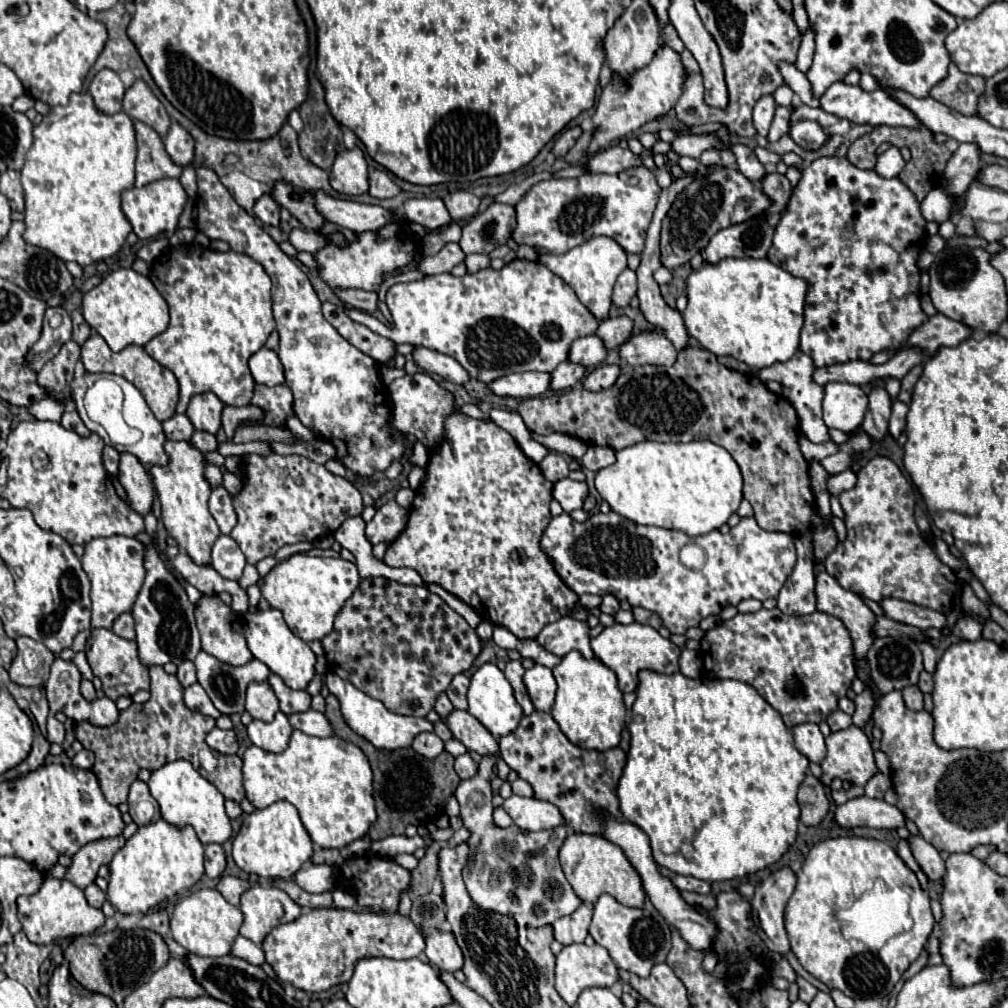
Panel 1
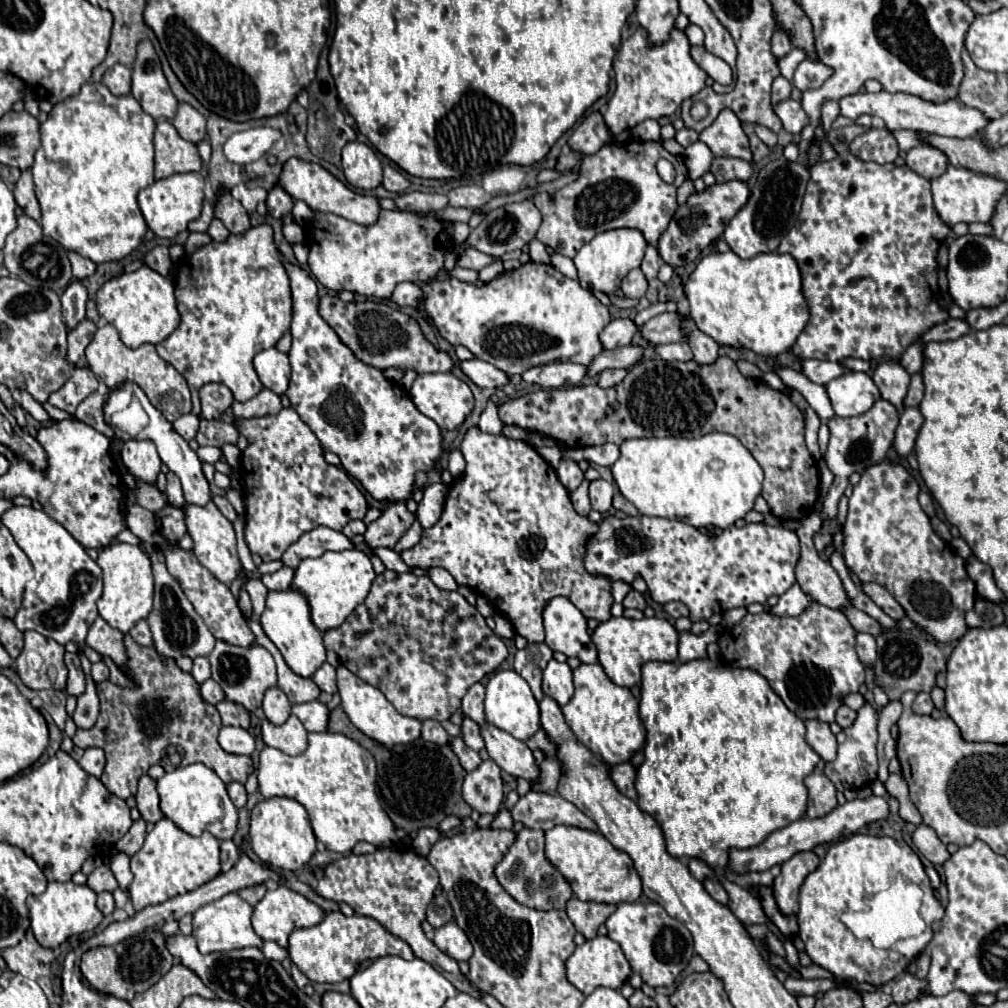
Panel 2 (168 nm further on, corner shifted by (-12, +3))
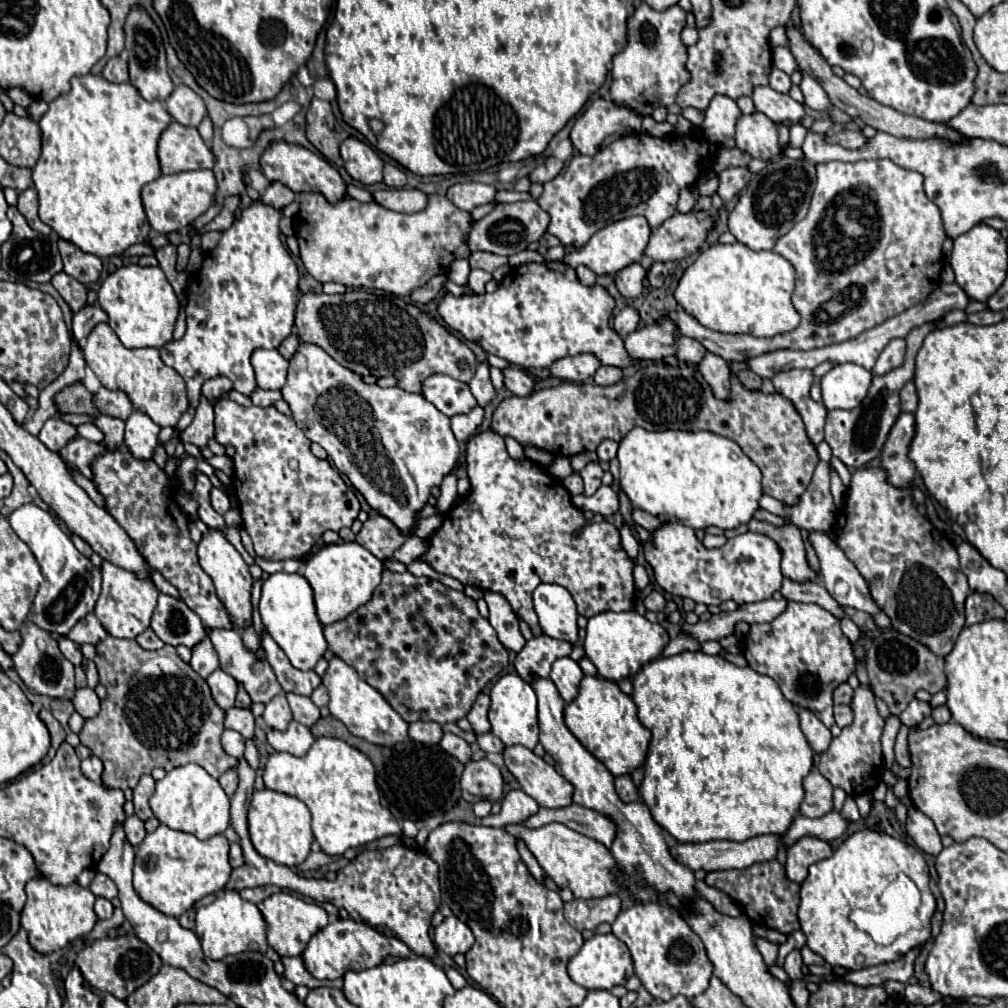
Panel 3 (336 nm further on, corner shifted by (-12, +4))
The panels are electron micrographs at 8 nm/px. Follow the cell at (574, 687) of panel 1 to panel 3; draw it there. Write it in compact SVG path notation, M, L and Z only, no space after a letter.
M583 676L577 698L565 708L565 724L613 776L631 774L647 756L651 732L639 722L633 698L623 694L615 682L601 676Z

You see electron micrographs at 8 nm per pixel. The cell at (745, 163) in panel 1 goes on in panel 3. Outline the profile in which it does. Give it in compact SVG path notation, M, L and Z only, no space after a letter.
M715 96L701 124L703 136L717 148L735 148L735 126L739 116L741 110L735 100L727 96Z

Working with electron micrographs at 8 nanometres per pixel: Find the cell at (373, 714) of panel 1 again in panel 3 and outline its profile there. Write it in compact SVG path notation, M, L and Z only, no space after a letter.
M333 658L329 662L329 670L323 678L323 684L329 690L329 712L339 718L351 734L365 738L367 742L379 744L379 746L393 746L397 742L405 742L407 736L407 728L409 724L395 712L395 708L381 696L381 692L377 692L373 686L369 686L365 680L361 680L357 676L357 672L347 666L341 658Z

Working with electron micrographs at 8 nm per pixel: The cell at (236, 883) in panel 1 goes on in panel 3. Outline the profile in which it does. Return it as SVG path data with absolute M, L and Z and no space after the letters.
M245 888L245 890L241 890L239 894L241 894L243 900L249 900L249 902L253 902L253 904L259 904L259 902L265 900L267 888Z

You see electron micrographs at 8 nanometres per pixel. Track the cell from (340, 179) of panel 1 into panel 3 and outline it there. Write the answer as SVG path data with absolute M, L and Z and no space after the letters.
M347 138L341 144L341 158L345 162L345 170L353 180L365 186L383 180L383 160L369 144L357 138Z

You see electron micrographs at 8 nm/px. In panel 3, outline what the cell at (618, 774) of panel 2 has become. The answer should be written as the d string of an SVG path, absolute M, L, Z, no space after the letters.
M623 774L623 776L615 778L615 790L617 790L617 794L619 794L619 798L623 802L635 802L635 800L639 800L639 790L633 784L633 780L631 780L629 774Z

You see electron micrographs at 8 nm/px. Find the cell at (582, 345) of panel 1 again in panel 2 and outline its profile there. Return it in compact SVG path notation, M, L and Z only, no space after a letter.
M613 319L603 331L601 331L601 343L605 349L615 349L615 347L623 347L629 345L633 335L637 331L637 325L631 319Z

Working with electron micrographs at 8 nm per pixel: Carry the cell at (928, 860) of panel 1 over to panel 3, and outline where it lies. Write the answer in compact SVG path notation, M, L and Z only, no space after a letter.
M909 808L909 818L907 818L907 834L913 838L913 842L927 854L937 856L943 846L941 846L941 836L933 824L931 818L927 818L923 812L917 808Z

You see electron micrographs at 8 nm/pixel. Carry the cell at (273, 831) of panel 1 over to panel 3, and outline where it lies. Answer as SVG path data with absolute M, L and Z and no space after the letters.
M255 790L251 798L247 822L249 822L251 842L263 858L293 868L299 866L309 856L311 842L313 842L311 812L295 796L287 796L273 790Z

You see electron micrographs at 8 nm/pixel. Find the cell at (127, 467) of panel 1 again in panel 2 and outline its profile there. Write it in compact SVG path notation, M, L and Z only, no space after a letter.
M127 439L121 457L131 475L135 475L141 481L155 483L161 471L161 463L153 443L147 443L147 439Z

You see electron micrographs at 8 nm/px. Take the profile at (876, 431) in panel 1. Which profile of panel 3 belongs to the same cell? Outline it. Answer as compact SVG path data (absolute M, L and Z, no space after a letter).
M895 338L891 340L883 352L879 354L877 358L877 364L873 366L873 374L877 376L883 376L895 368L901 368L903 366L903 360L905 360L905 340L903 338Z

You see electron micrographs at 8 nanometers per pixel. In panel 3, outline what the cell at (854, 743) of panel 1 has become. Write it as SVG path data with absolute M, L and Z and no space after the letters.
M859 686L855 690L851 708L855 712L853 724L845 726L837 738L831 740L831 746L827 752L821 754L819 760L819 770L821 774L837 788L843 788L849 796L859 796L859 794L869 794L881 782L883 776L883 754L881 754L881 730L883 730L883 718L877 712L875 698L869 688Z

